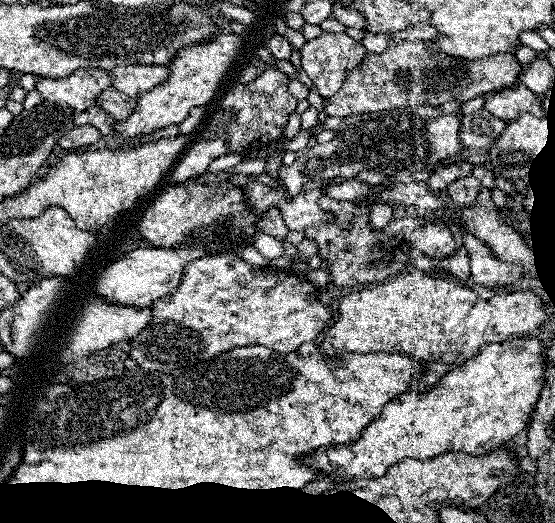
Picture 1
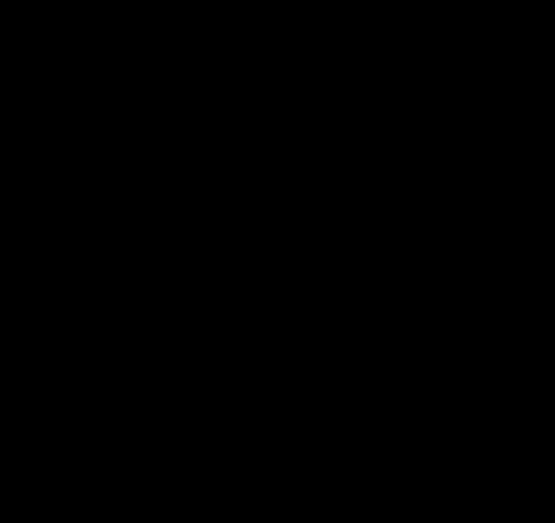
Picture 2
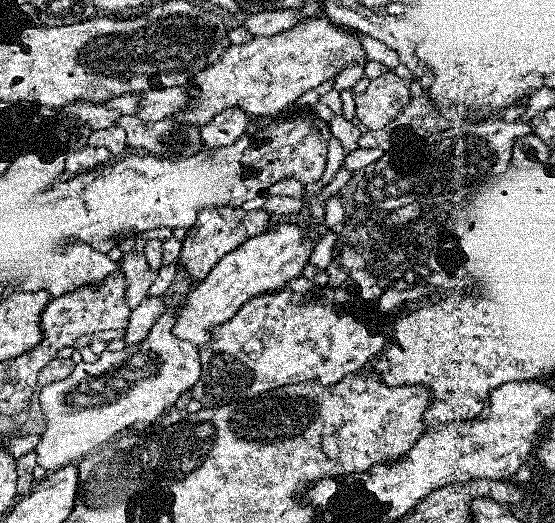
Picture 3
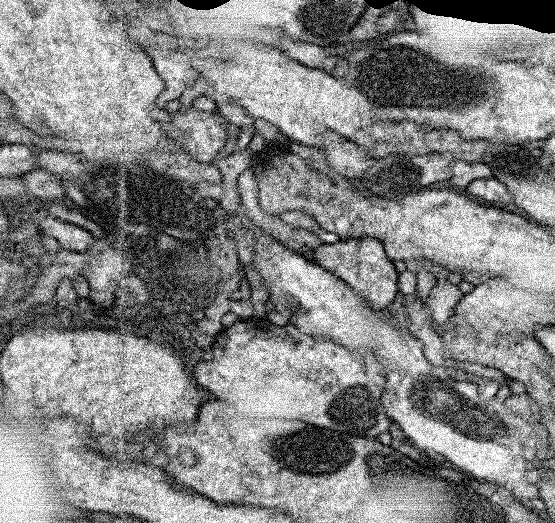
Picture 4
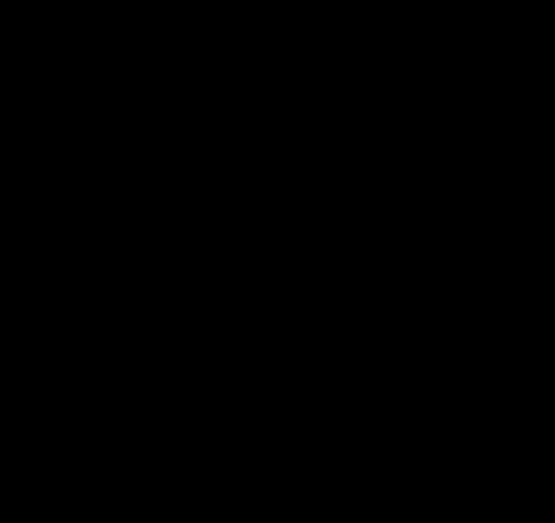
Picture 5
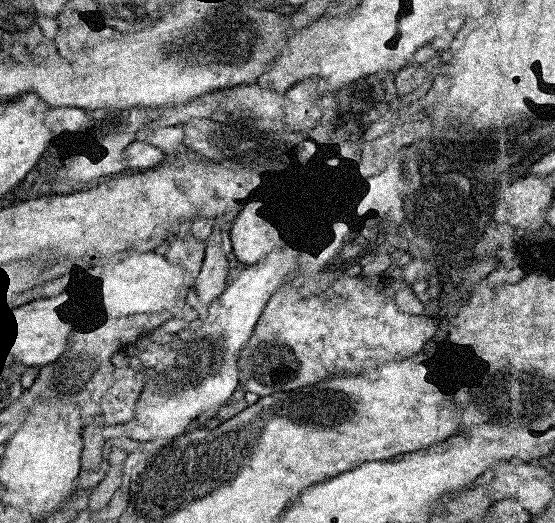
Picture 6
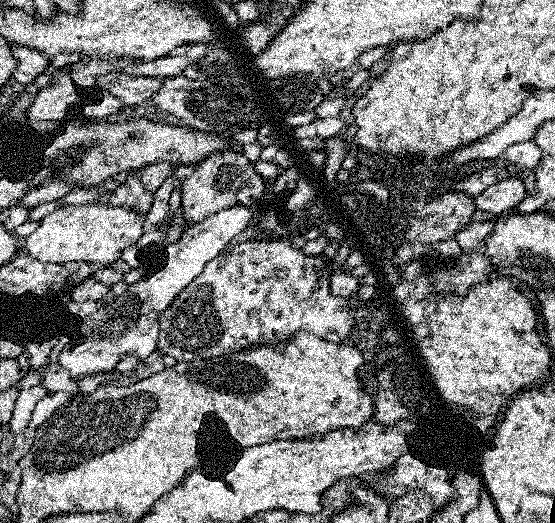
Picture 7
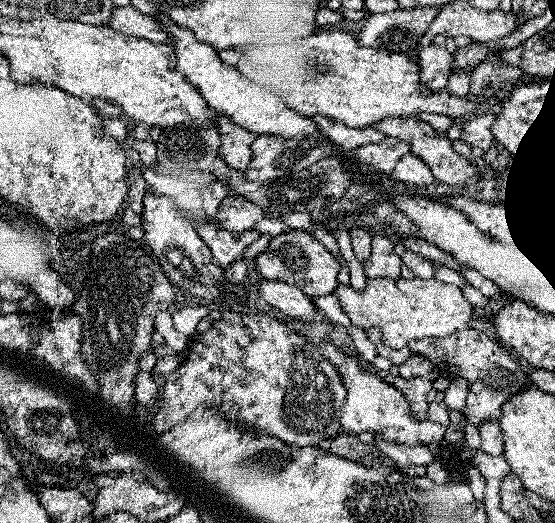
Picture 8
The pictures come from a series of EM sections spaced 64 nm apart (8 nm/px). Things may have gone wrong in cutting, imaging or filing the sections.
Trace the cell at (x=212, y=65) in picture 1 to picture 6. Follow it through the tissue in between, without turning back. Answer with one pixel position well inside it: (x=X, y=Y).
(x=380, y=36)

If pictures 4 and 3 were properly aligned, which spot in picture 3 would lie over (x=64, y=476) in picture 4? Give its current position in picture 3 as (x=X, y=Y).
(x=515, y=444)

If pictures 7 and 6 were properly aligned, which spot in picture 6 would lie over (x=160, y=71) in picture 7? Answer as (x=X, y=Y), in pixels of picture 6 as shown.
(x=194, y=118)

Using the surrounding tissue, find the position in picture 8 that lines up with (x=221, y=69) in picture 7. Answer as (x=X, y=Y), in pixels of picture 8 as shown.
(x=304, y=147)

